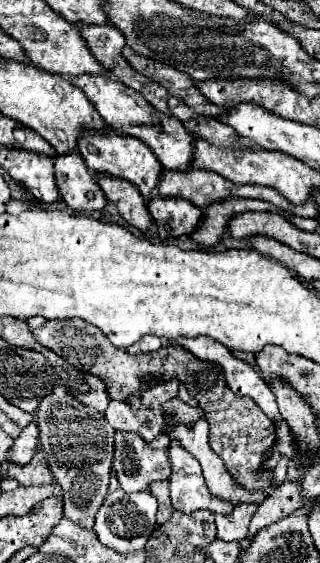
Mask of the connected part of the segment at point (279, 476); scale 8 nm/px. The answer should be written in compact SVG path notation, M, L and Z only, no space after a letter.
M282 457L280 463L278 463L278 467L274 469L274 481L272 481L274 487L280 487L286 481L286 469L288 469L288 459Z

